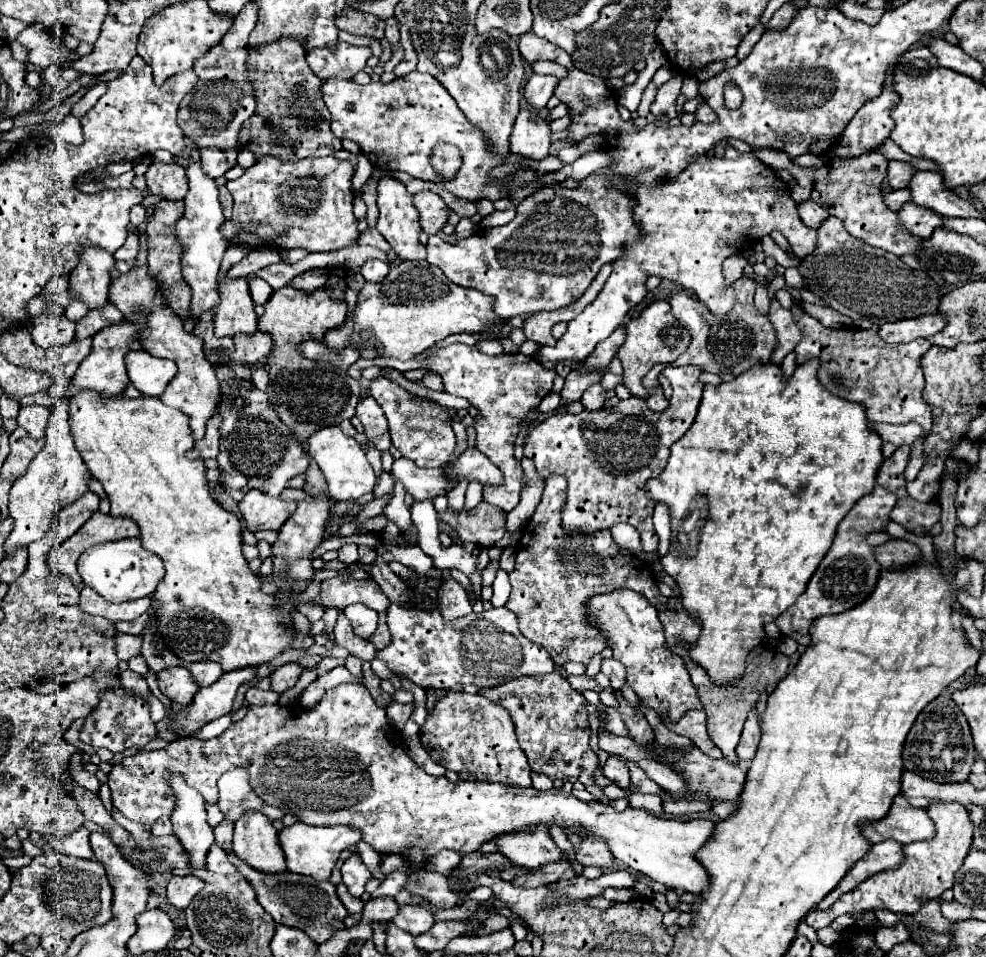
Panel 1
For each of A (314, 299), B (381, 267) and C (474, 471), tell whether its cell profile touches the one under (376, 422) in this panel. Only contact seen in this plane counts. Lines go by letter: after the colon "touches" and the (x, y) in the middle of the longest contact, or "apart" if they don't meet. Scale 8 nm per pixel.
A: touches (356, 405)
B: apart
C: apart

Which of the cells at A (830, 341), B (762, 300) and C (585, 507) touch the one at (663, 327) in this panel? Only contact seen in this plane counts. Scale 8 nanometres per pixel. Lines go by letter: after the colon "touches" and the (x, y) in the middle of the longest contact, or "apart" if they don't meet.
A: apart
B: apart
C: touches (638, 397)

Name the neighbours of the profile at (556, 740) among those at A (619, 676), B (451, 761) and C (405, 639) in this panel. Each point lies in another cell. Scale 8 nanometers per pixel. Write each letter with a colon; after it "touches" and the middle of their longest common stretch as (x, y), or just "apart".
A: apart
B: touches (513, 727)
C: touches (518, 677)

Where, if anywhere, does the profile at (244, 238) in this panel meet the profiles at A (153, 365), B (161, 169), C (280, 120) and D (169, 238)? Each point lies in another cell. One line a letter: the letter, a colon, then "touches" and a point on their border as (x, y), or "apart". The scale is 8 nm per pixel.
A: apart
B: apart
C: touches (294, 160)
D: apart

